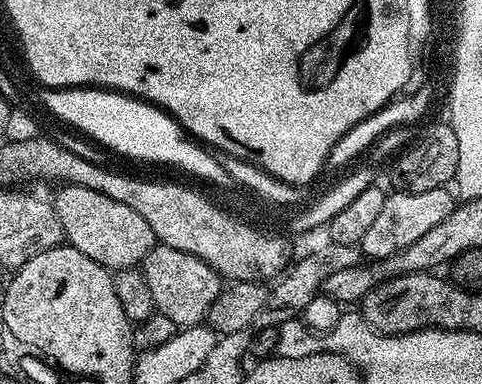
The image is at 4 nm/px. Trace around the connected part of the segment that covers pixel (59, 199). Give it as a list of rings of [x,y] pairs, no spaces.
[[[68,184],[59,189],[52,196],[52,203],[56,218],[60,218],[65,243],[80,250],[80,254],[88,254],[88,258],[101,268],[117,270],[141,265],[155,248],[152,226],[148,226],[132,206],[124,206],[124,202],[108,198],[108,194],[96,194],[96,190],[88,190],[84,186]]]

